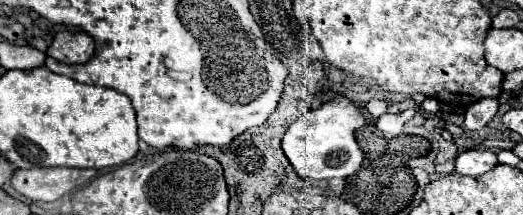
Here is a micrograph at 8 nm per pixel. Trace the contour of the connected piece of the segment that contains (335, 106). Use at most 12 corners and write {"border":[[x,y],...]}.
{"border":[[335,97],[299,117],[283,151],[301,179],[351,177],[363,113]]}

